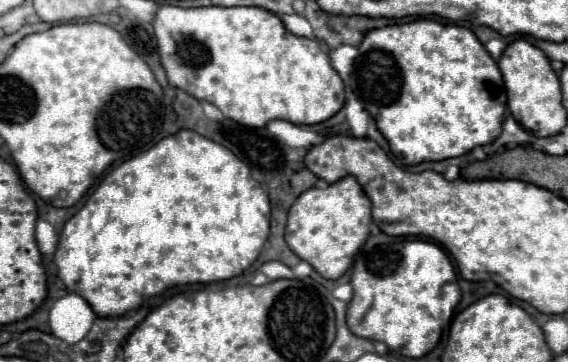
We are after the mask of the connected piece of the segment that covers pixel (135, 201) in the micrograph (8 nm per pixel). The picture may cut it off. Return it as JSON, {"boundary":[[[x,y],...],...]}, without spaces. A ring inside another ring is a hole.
{"boundary":[[[180,130],[104,176],[84,208],[64,224],[54,260],[66,288],[84,296],[98,316],[122,316],[138,308],[142,298],[162,294],[170,286],[240,276],[268,240],[268,216],[268,194],[240,158],[194,130]]]}

